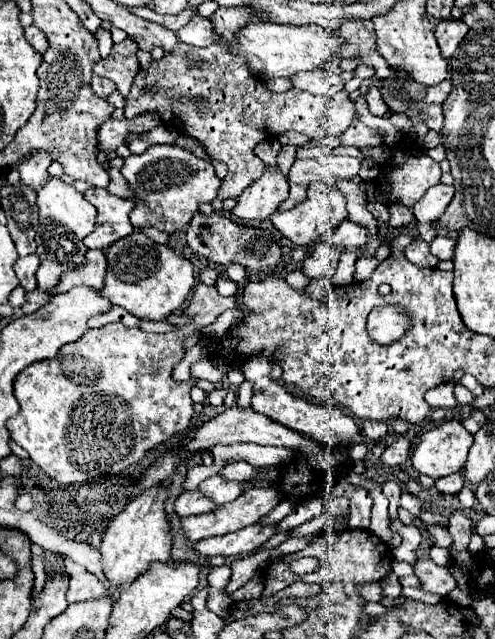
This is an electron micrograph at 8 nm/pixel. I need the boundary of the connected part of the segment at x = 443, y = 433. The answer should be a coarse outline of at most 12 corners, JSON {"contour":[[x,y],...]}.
{"contour":[[460,422],[422,434],[412,466],[434,480],[460,472],[474,436]]}

